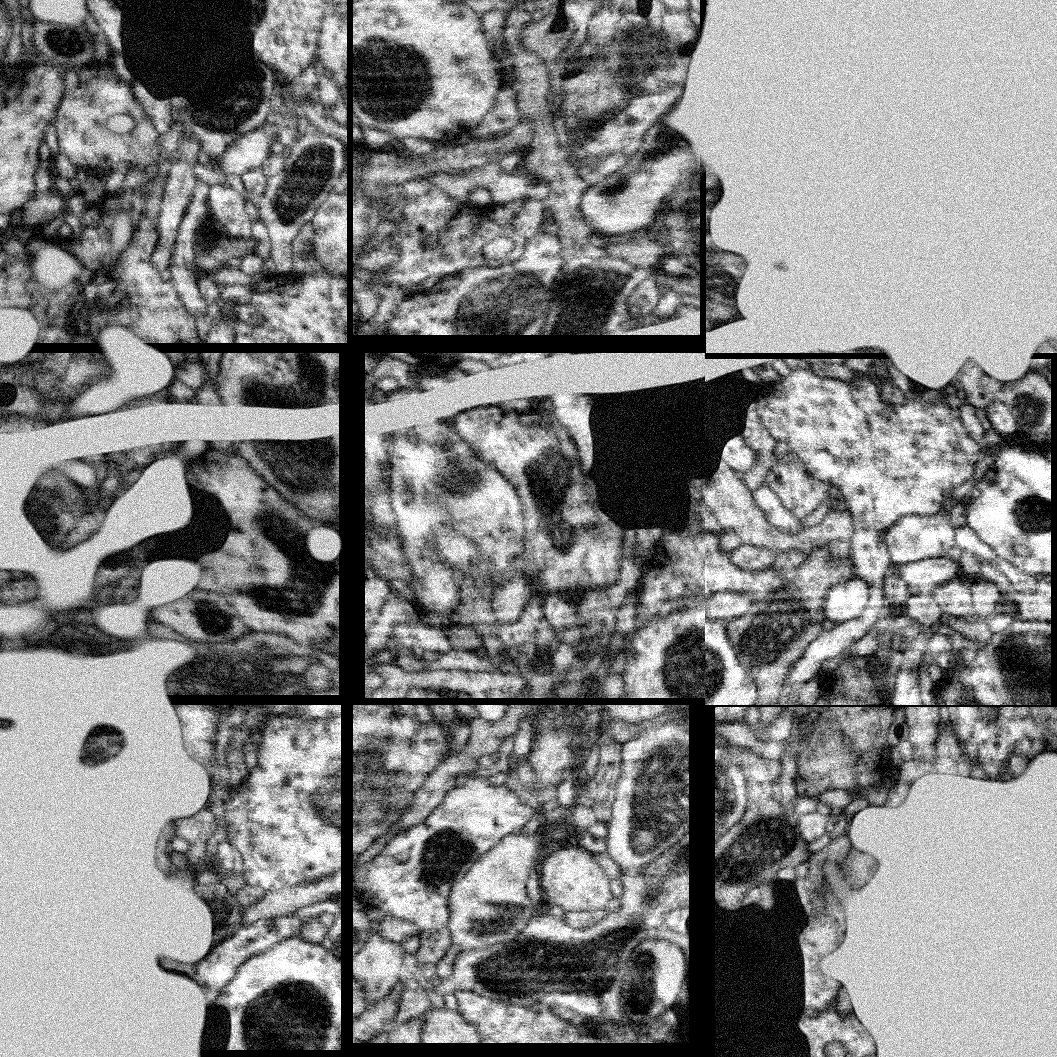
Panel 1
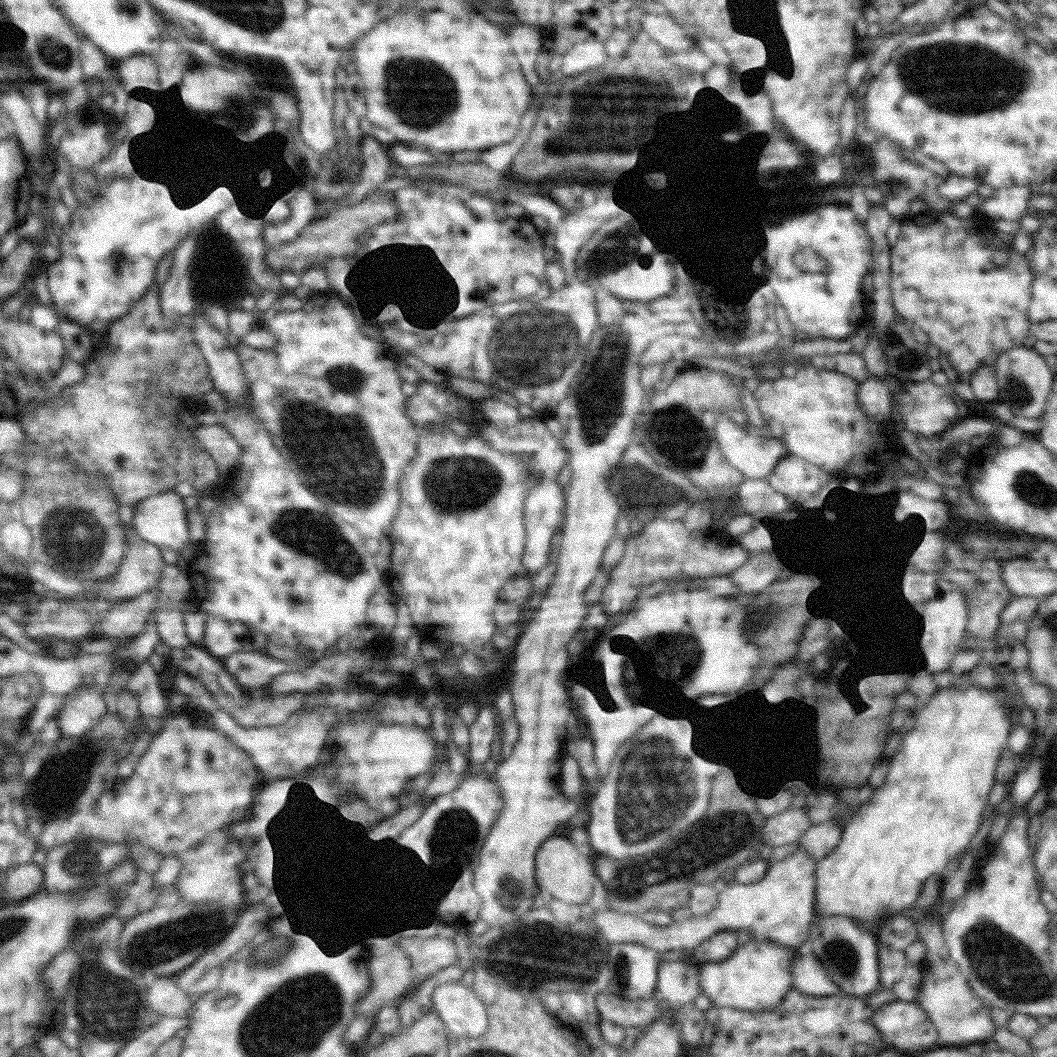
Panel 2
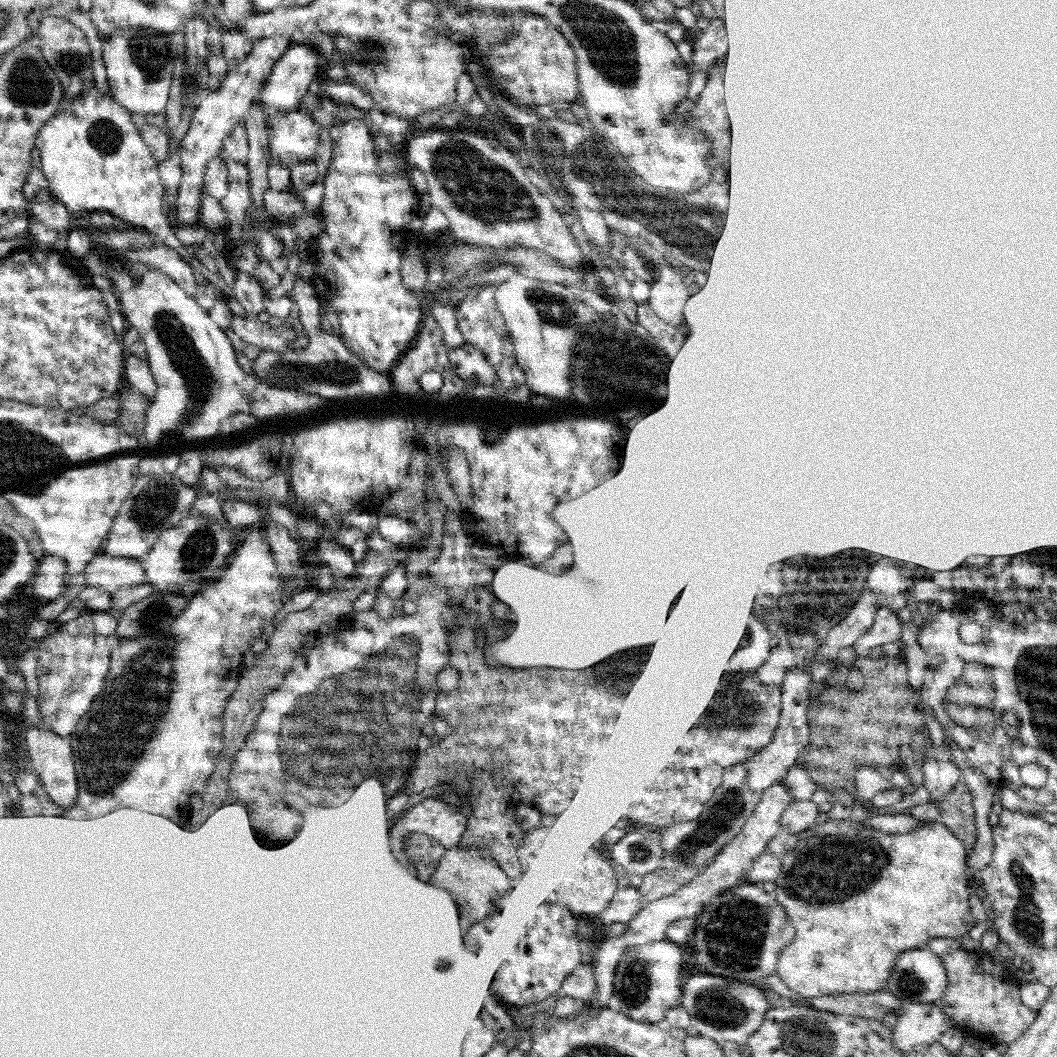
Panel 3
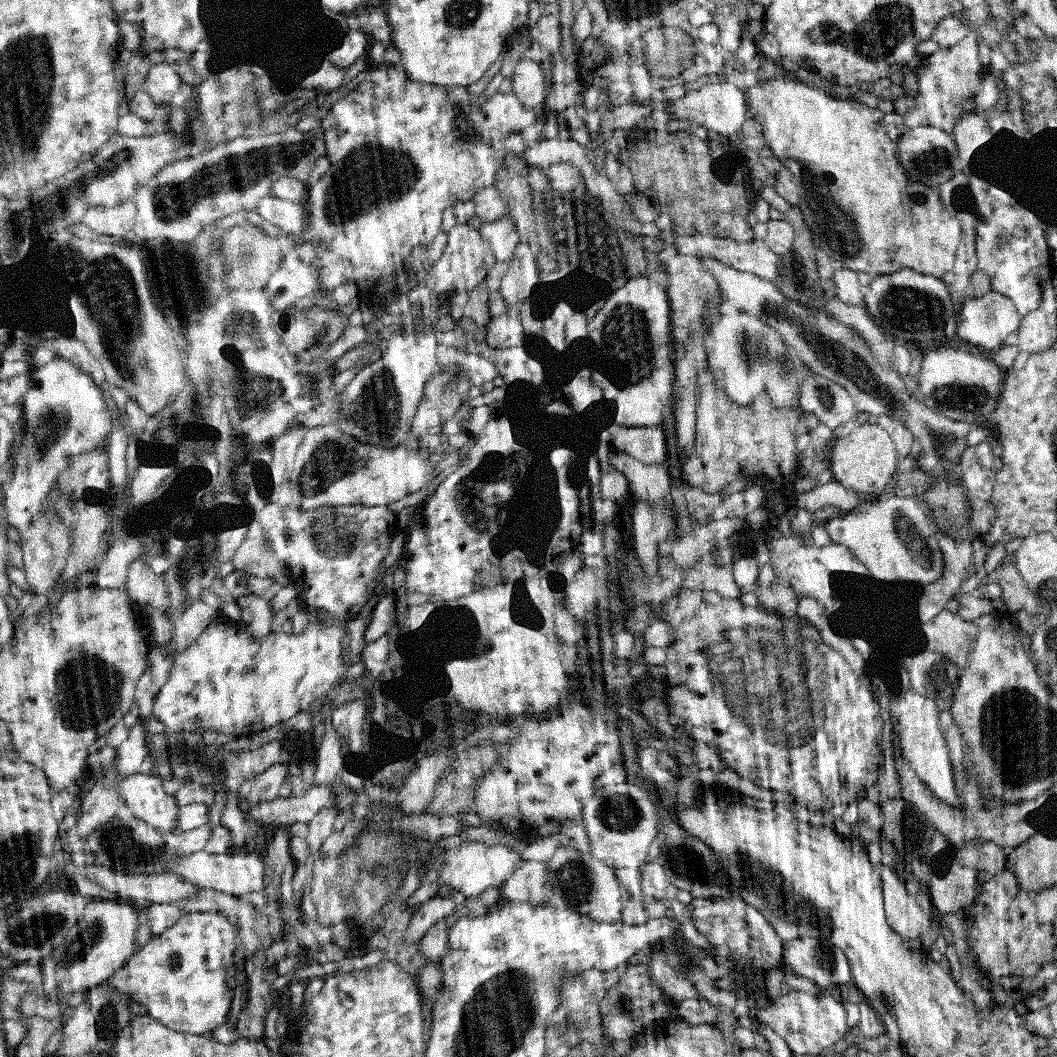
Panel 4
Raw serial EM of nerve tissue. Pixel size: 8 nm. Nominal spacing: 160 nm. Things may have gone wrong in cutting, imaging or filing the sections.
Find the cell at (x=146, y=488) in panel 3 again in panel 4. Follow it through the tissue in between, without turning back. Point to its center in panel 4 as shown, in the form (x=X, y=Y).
(x=577, y=880)

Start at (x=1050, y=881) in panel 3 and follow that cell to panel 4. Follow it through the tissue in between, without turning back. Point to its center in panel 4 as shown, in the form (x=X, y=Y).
(x=847, y=31)

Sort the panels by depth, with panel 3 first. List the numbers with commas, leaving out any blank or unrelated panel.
3, 4, 1, 2

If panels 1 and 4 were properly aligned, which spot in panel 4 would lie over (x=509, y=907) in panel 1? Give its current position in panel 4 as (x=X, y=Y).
(x=896, y=520)

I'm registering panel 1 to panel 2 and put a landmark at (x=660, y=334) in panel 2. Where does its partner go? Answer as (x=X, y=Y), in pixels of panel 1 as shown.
(x=643, y=279)

